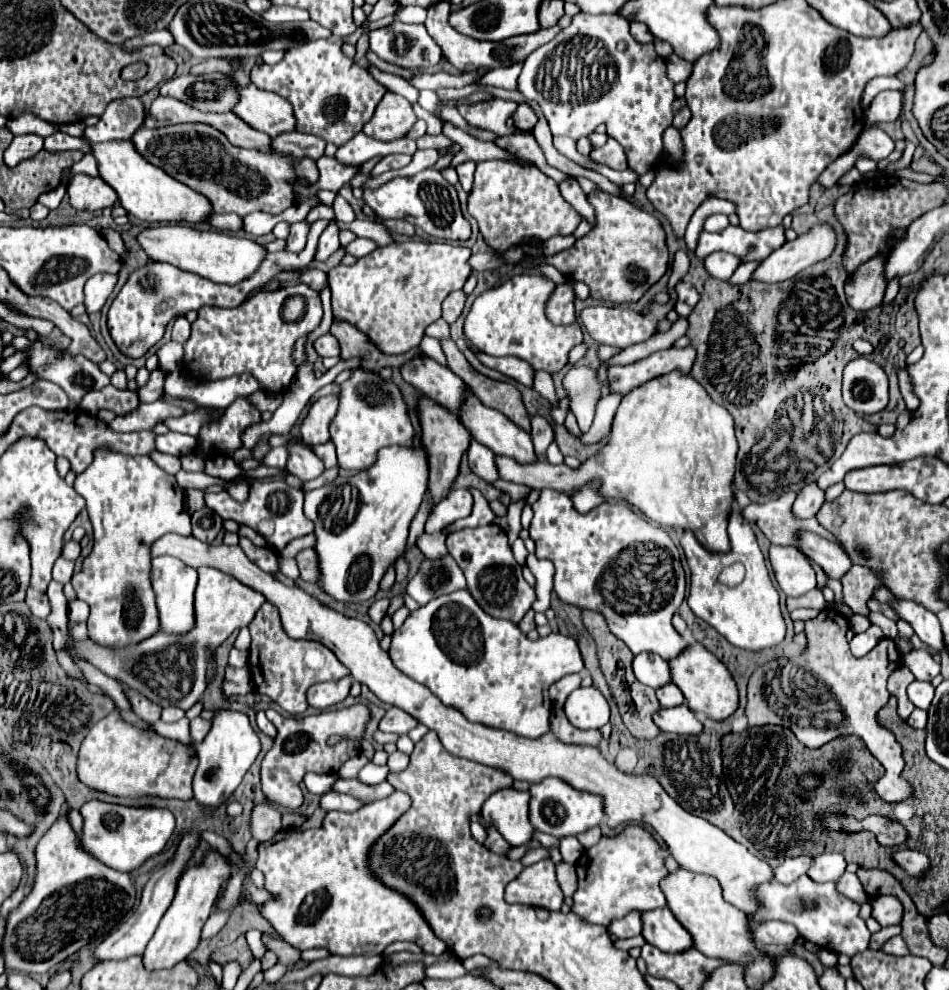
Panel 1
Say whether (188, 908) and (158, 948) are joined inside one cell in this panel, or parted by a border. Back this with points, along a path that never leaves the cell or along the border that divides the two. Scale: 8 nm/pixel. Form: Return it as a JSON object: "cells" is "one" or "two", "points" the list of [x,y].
{"cells":"one","points":[[172,929]]}

